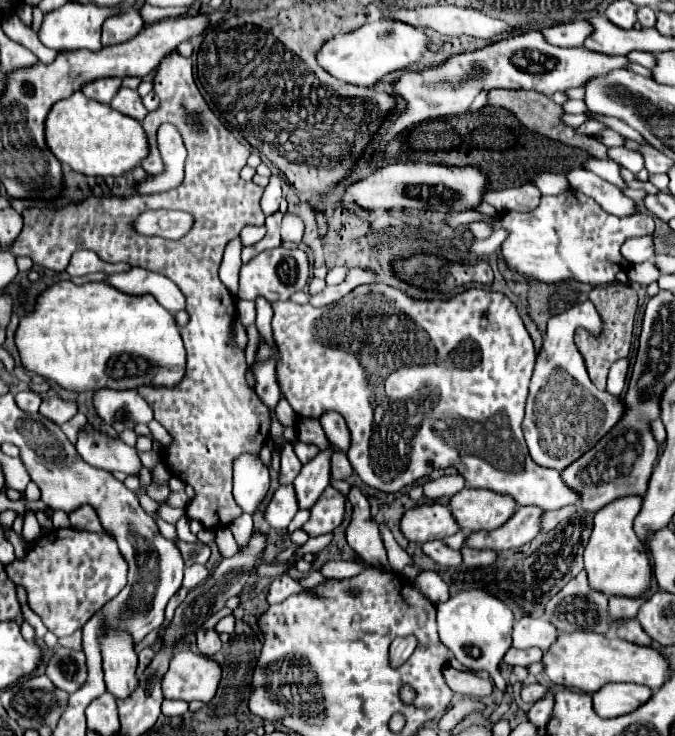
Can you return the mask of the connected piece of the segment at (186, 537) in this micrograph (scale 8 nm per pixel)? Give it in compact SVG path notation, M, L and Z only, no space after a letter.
M182 515L180 519L178 519L178 523L176 523L176 533L178 533L178 537L182 539L182 541L188 541L188 543L194 543L196 541L196 535L190 531L190 527L188 527L188 519L186 519L186 515Z

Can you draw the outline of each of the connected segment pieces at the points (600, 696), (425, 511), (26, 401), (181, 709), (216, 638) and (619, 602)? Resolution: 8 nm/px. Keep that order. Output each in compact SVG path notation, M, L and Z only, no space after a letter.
M610 683L602 687L602 691L596 691L594 697L594 711L600 717L620 717L636 711L640 705L644 705L652 697L650 687L642 685L628 685L628 683Z
M418 505L400 521L400 529L408 541L426 543L434 539L444 539L460 531L460 525L454 521L454 515L446 505Z
M22 391L22 393L16 395L16 403L18 403L18 407L20 407L22 411L36 413L38 407L40 407L40 403L42 403L42 399L40 399L40 395L34 393L34 391Z
M166 699L162 703L162 713L164 715L184 715L188 711L188 703L186 701L178 701L178 699Z
M200 629L196 637L198 637L198 649L202 655L214 655L222 647L222 641L216 629Z
M610 599L610 617L612 619L626 619L636 617L636 611L642 603L630 603L630 599Z

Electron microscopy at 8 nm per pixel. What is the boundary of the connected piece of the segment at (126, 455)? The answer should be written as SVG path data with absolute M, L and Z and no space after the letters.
M80 435L76 443L76 451L82 457L82 461L86 461L92 467L106 469L110 473L124 471L126 475L140 477L142 463L136 449L128 447L120 439L118 443L114 443L114 447L106 447L106 443L98 443L98 439L90 439L90 435Z

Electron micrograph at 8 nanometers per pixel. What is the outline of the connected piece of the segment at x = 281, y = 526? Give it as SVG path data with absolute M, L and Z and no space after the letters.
M278 487L272 499L268 501L268 505L264 507L262 515L270 527L278 531L286 531L296 511L298 511L298 505L294 503L294 487Z

